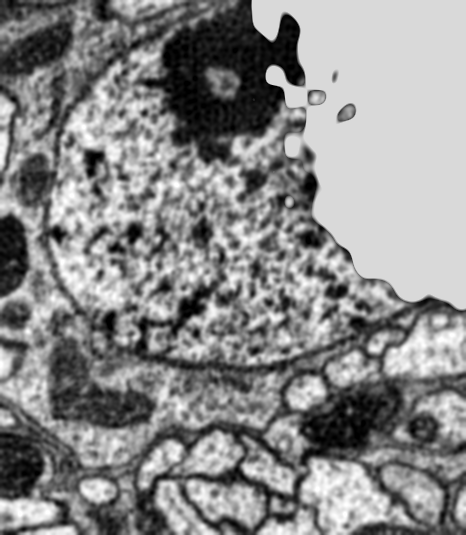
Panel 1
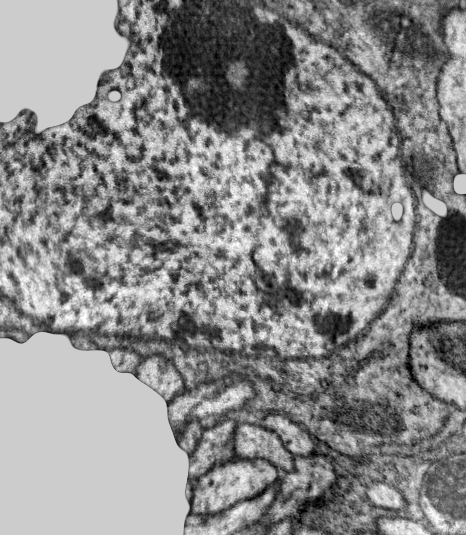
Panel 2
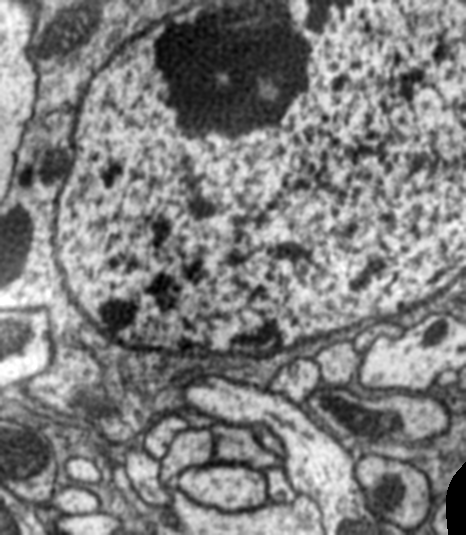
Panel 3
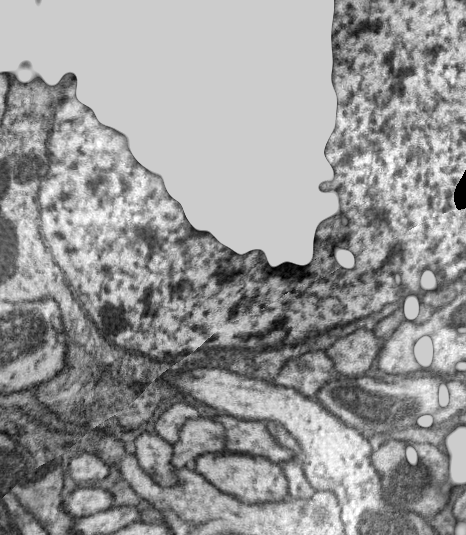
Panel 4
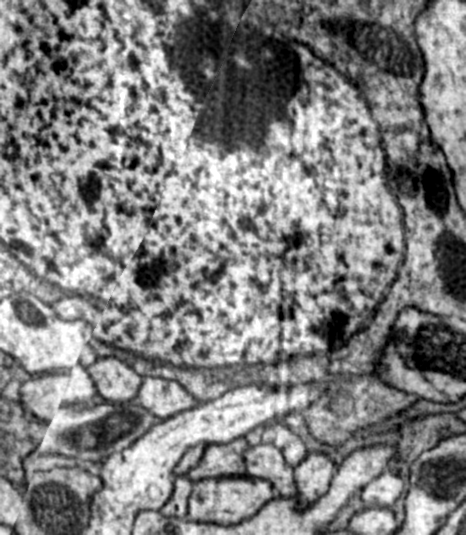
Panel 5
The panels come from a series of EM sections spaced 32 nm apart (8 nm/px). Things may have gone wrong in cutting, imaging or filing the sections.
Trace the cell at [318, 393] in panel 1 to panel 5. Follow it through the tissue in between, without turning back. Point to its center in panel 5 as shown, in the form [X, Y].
[161, 398]

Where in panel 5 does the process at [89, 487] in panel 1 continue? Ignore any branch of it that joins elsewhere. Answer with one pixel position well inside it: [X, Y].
[382, 492]

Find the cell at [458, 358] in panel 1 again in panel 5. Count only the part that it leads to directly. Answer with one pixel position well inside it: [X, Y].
[20, 326]

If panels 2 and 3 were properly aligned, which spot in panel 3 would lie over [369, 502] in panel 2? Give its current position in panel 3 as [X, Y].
[100, 485]

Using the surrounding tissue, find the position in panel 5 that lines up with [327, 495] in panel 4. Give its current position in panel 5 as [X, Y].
[147, 517]

